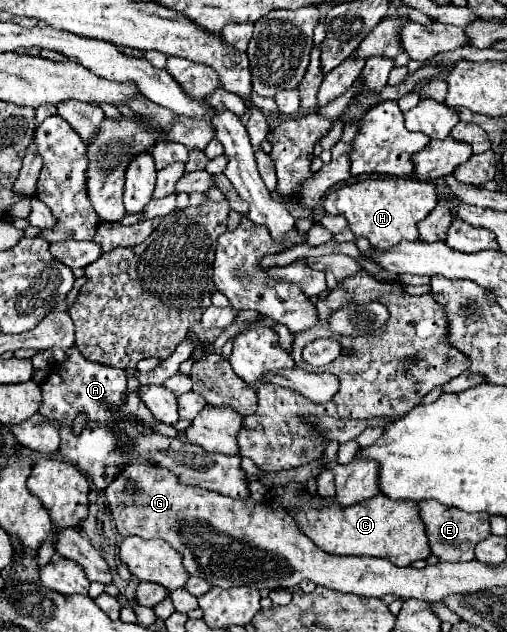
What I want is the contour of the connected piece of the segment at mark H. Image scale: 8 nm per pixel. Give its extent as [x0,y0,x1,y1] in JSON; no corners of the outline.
[325,178,437,248]

